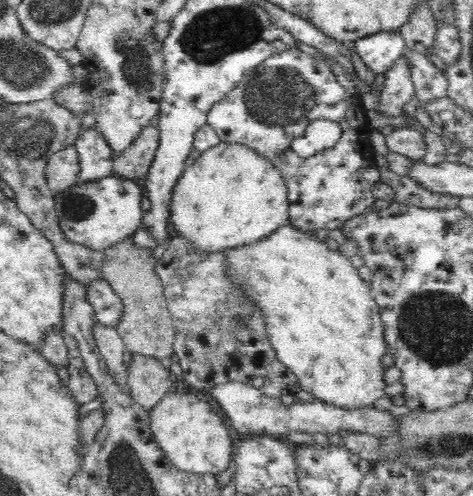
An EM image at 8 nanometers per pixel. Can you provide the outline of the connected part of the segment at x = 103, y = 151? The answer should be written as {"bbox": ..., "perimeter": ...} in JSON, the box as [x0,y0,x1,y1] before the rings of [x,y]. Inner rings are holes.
{"bbox":[73,128,114,186],"perimeter":[[[96,128],[80,132],[75,140],[77,148],[77,173],[73,185],[80,186],[90,181],[112,176],[114,173],[114,156],[104,137]]]}

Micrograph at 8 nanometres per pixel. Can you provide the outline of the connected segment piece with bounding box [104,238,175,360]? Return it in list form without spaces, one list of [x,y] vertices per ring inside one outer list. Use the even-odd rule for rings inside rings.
[[[130,238],[112,248],[118,253],[114,258],[108,257],[104,274],[108,276],[108,281],[112,283],[114,289],[122,295],[126,305],[126,316],[116,326],[118,334],[123,338],[125,348],[156,357],[158,360],[170,356],[173,352],[175,330],[167,314],[159,280],[151,271],[152,264],[156,260],[149,254],[149,250],[134,246]]]

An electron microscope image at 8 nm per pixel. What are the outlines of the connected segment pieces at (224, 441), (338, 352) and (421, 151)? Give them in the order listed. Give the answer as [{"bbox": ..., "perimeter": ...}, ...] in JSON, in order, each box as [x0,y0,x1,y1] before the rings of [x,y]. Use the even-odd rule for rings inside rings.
[{"bbox":[147,387,233,480],"perimeter":[[[178,387],[174,393],[165,394],[147,410],[147,427],[152,433],[153,442],[157,449],[176,471],[198,476],[214,475],[224,480],[233,467],[231,460],[232,445],[224,422],[211,409],[208,401],[204,401],[202,396],[198,399],[196,395],[182,392]]]},{"bbox":[220,222,386,408],"perimeter":[[[290,222],[277,226],[274,230],[255,241],[224,247],[220,251],[224,255],[224,266],[221,266],[221,272],[223,272],[229,284],[239,290],[241,296],[247,302],[251,302],[251,309],[259,314],[261,322],[263,322],[268,344],[275,350],[277,359],[296,375],[297,382],[302,390],[313,394],[316,400],[328,401],[330,404],[348,408],[366,405],[370,407],[374,400],[384,396],[383,388],[386,387],[386,382],[383,379],[384,369],[380,367],[380,360],[386,352],[381,337],[383,335],[381,334],[383,325],[378,317],[377,306],[369,293],[368,284],[360,278],[358,269],[351,264],[350,260],[338,254],[337,251],[331,250],[325,241],[317,240],[311,233],[296,228]]]},{"bbox":[384,126,426,161],"perimeter":[[[396,126],[384,131],[384,142],[389,152],[401,154],[412,161],[422,159],[426,152],[426,145],[420,133],[404,126]]]}]

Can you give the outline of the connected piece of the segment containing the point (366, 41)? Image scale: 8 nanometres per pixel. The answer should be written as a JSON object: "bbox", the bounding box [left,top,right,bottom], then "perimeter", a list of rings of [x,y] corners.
{"bbox":[355,29,406,73],"perimeter":[[[399,29],[373,32],[357,39],[355,46],[360,57],[372,70],[382,73],[406,50]]]}

